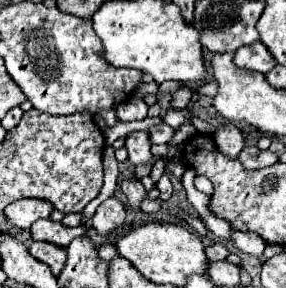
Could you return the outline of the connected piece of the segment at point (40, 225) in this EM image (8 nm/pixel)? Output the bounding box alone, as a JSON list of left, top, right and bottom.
[30,220,86,246]

